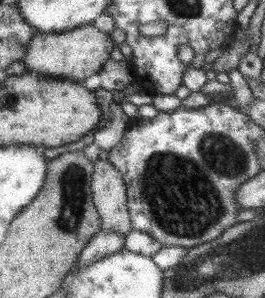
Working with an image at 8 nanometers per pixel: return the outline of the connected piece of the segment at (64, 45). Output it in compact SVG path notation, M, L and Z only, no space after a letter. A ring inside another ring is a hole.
M92 24L83 25L64 33L42 34L36 33L27 46L26 54L20 61L28 74L41 74L42 76L68 81L82 82L91 74L98 73L110 58L110 48L114 46L109 34L105 34Z

